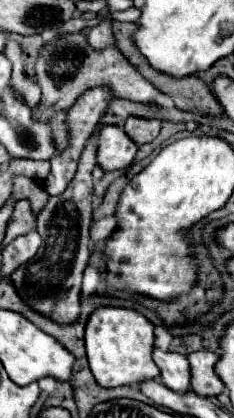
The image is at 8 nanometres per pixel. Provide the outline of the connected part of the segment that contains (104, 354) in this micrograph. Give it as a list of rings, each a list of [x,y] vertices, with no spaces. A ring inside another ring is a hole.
[[[98,307],[88,317],[84,341],[86,341],[90,369],[102,387],[140,383],[144,379],[160,375],[156,363],[152,361],[154,325],[136,309]]]

